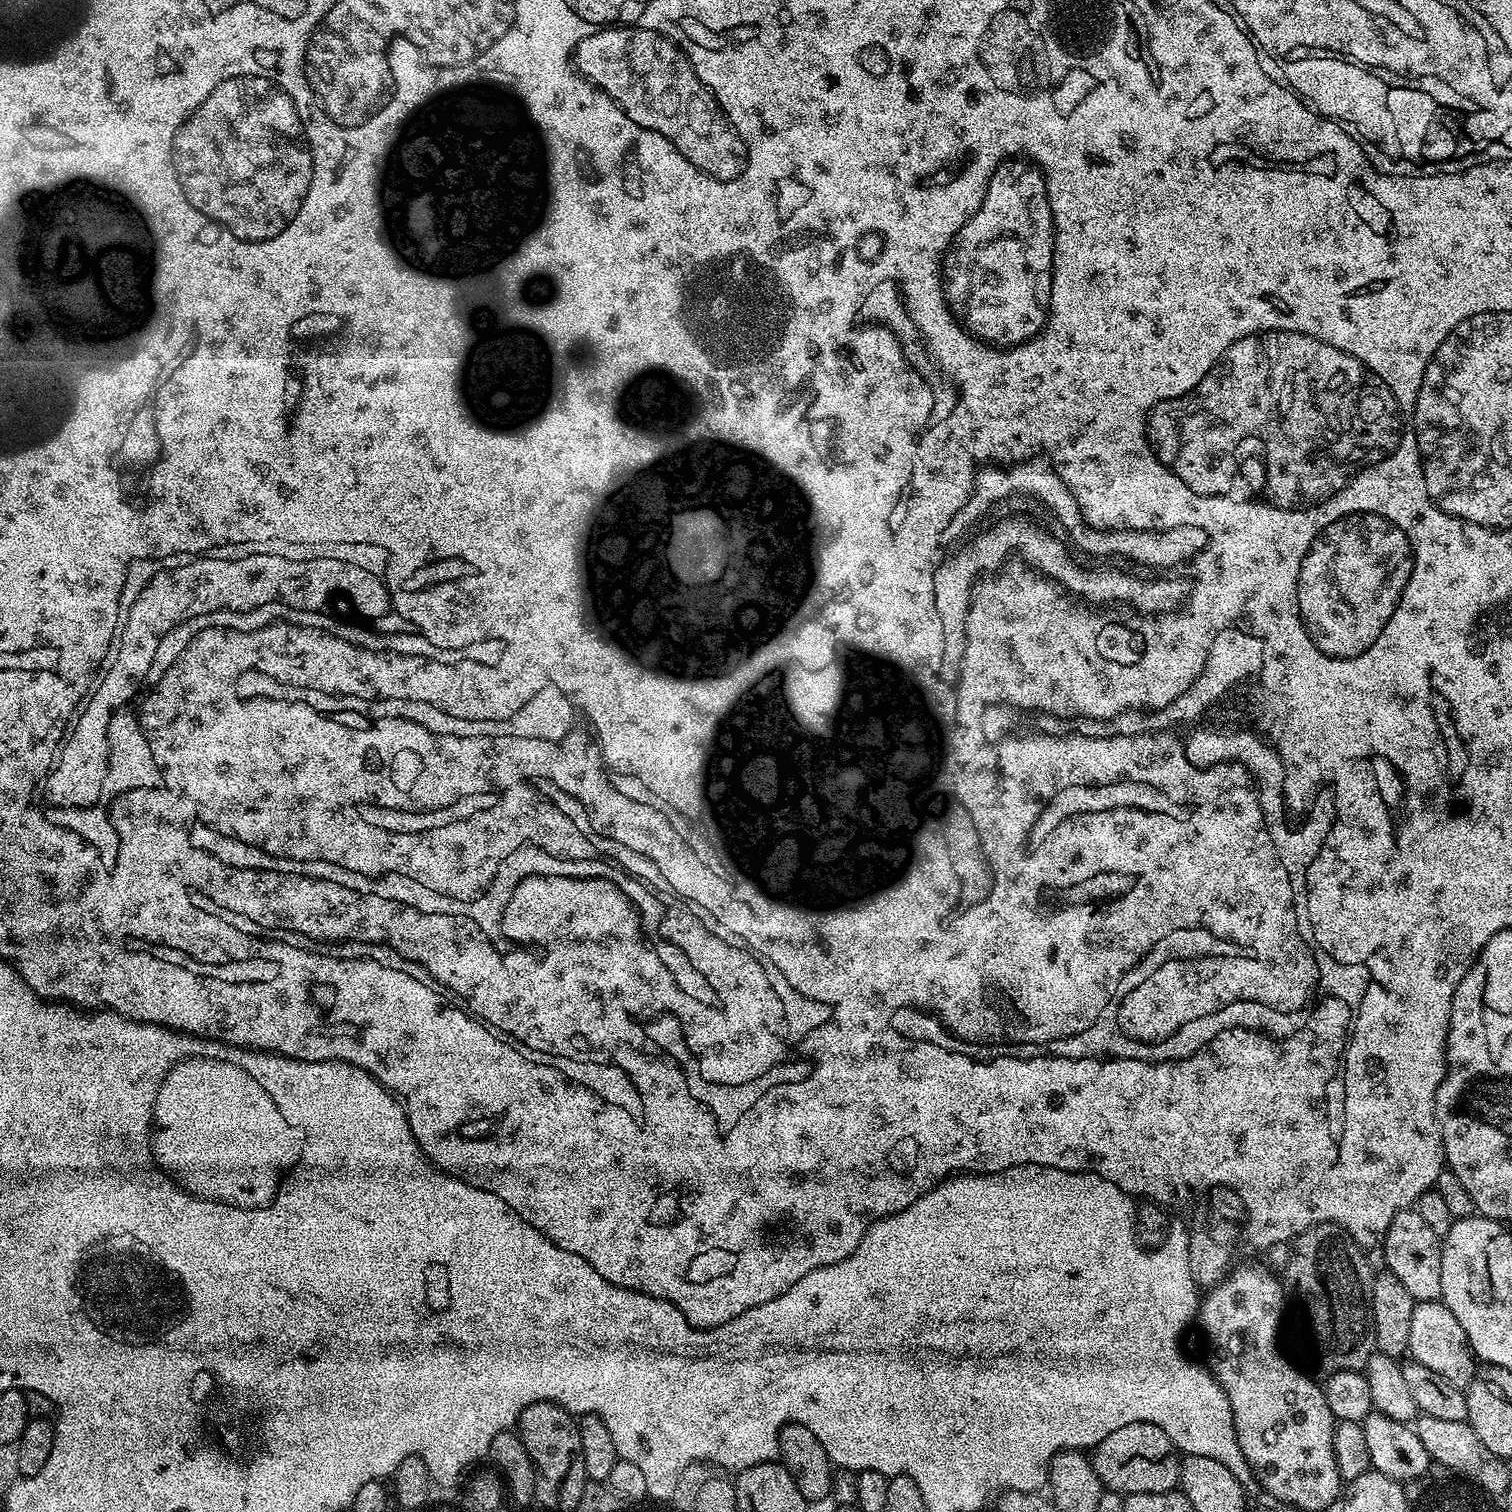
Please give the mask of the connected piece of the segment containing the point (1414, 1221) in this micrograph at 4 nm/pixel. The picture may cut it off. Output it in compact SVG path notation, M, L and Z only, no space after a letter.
M1415 1207L1403 1208L1394 1214L1394 1222L1382 1241L1383 1267L1406 1286L1413 1301L1440 1300L1442 1297L1442 1238L1430 1230L1430 1225L1416 1213Z

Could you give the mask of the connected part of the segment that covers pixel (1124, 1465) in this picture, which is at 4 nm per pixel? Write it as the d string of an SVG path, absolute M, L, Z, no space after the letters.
M1134 1422L1122 1426L1122 1430L1114 1430L1114 1434L1102 1438L1091 1449L1090 1459L1101 1485L1123 1497L1171 1492L1180 1483L1181 1457L1166 1430L1150 1422Z

